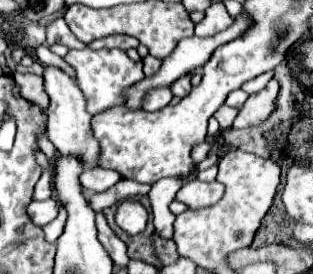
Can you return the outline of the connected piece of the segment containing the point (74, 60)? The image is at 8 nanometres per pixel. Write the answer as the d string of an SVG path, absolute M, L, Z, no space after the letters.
M82 48L82 50L70 50L64 60L76 70L78 74L78 86L84 92L88 100L88 112L90 114L100 114L106 112L108 108L120 106L126 100L126 90L144 80L142 72L142 60L134 62L128 58L128 54L120 48L112 50L92 50L92 48Z

